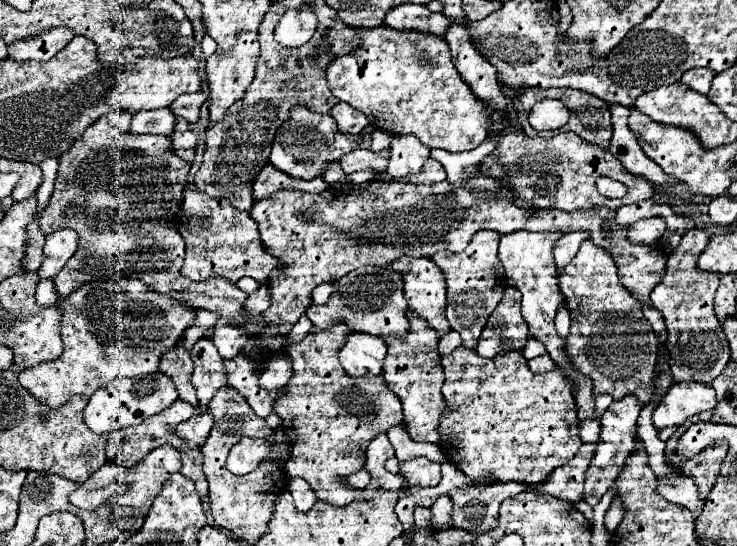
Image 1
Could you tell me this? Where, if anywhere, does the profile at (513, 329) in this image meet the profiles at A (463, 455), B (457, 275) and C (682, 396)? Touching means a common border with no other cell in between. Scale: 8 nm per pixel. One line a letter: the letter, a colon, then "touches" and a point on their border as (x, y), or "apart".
A: touches (494, 355)
B: touches (489, 316)
C: apart

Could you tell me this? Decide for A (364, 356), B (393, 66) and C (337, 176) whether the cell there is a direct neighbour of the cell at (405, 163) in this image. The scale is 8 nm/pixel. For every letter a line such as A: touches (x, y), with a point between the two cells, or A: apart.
A: apart
B: touches (415, 137)
C: apart

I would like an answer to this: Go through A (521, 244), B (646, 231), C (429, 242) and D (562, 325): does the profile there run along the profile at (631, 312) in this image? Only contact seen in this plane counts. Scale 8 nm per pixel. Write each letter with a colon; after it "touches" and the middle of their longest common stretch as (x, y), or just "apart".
A: touches (577, 370)
B: apart
C: touches (617, 269)
D: touches (569, 319)

